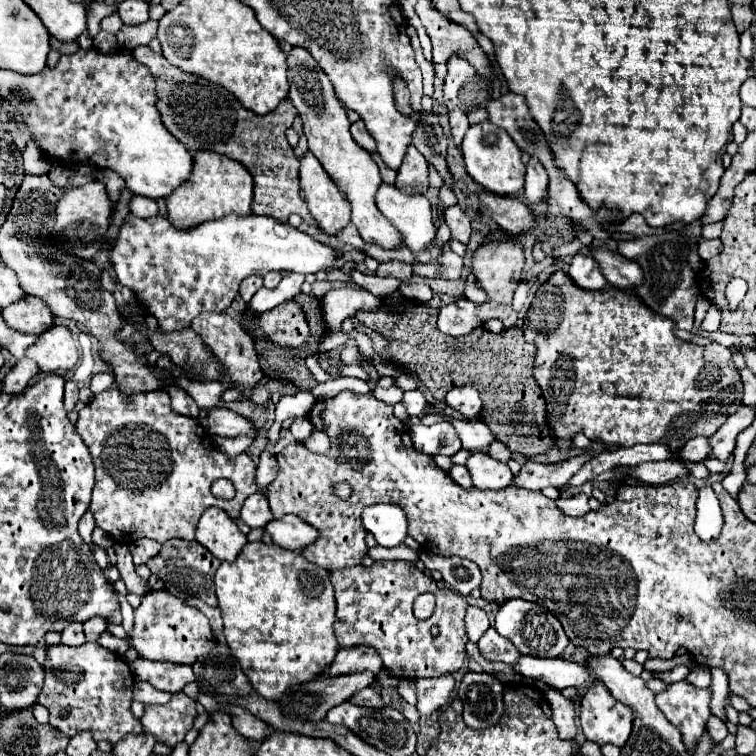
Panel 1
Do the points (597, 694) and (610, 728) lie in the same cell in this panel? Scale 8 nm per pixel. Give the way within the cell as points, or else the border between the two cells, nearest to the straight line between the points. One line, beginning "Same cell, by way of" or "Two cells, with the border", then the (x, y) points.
Same cell, by way of (602, 712)

